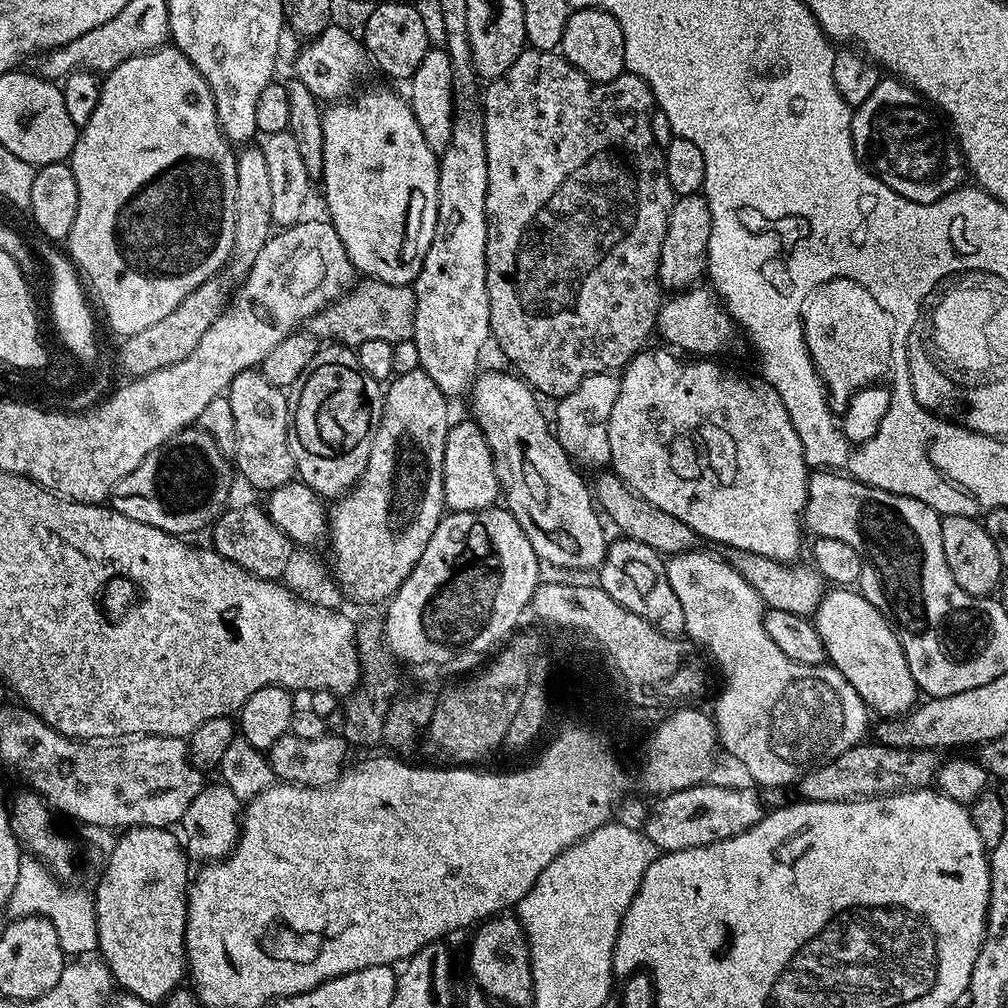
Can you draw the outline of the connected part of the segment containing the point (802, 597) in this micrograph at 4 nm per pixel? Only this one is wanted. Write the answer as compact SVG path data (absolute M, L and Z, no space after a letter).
M724 548L722 556L730 566L734 566L734 570L738 570L738 574L742 574L742 578L746 578L750 586L754 586L754 590L768 608L790 610L790 614L815 617L826 591L826 581L815 568L807 563L804 565L801 562L775 560L738 548Z

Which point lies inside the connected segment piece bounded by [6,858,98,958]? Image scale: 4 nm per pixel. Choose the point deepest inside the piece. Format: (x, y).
(38, 892)

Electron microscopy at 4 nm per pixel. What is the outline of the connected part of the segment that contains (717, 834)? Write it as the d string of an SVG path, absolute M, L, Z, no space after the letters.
M701 782L694 785L693 788L661 795L659 797L660 804L655 805L653 803L651 805L642 831L661 853L690 850L694 846L706 846L731 836L737 836L753 828L766 815L766 807L764 808L764 804L760 801L760 796L756 791L755 787L727 789L726 786Z

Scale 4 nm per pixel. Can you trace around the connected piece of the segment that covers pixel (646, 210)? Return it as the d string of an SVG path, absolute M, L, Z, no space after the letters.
M528 46L516 59L514 66L510 66L506 74L491 81L487 87L482 92L482 111L488 175L486 294L490 298L490 336L494 344L496 340L501 354L513 364L511 367L515 375L541 397L552 396L553 401L558 401L566 394L578 390L578 382L582 382L590 374L619 373L632 361L632 357L649 343L648 335L651 332L653 335L662 303L660 287L662 242L666 238L670 210L678 197L670 186L670 178L666 178L664 148L654 142L651 118L654 101L650 86L642 77L625 70L618 78L598 84L577 70L559 51L543 52Z

